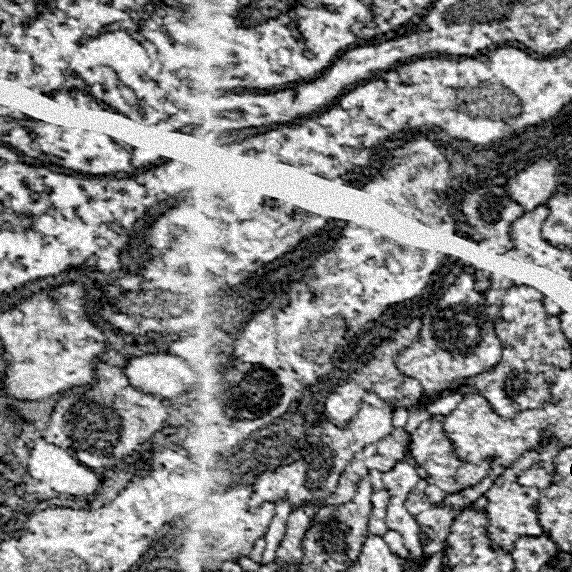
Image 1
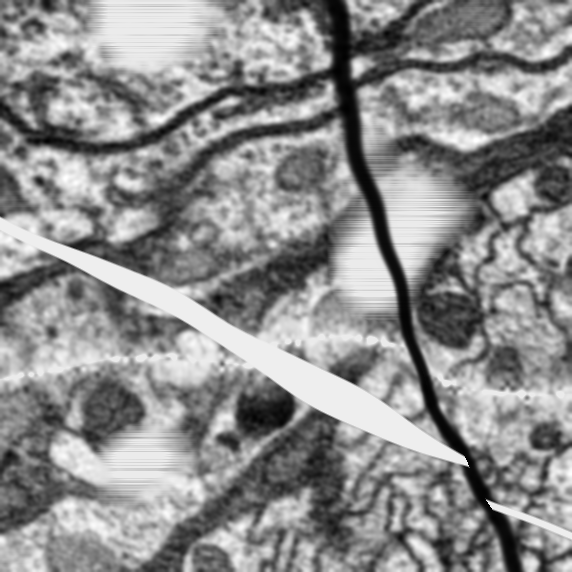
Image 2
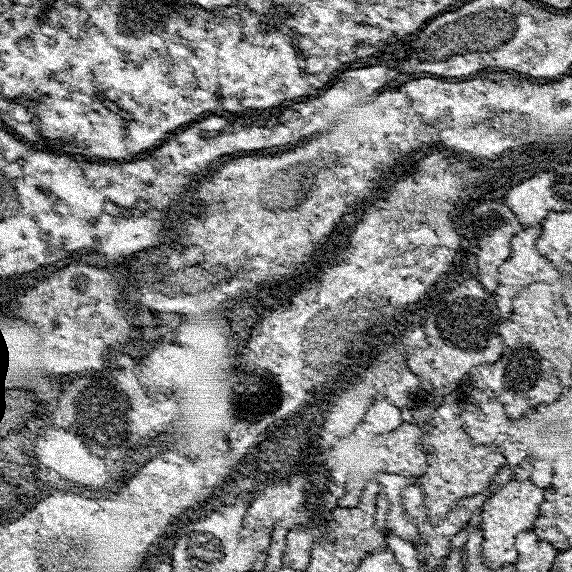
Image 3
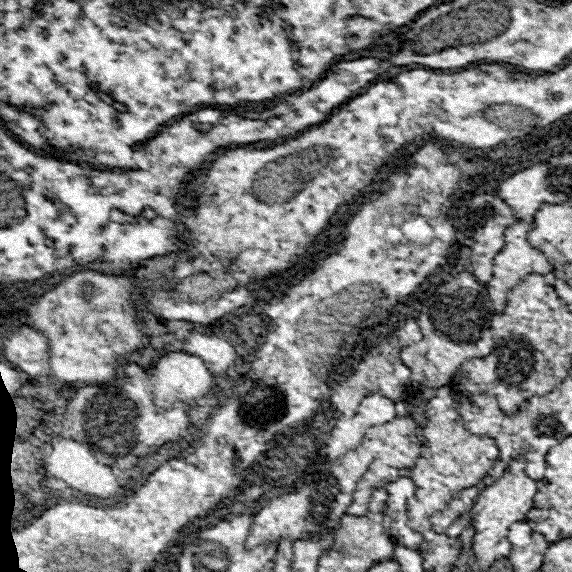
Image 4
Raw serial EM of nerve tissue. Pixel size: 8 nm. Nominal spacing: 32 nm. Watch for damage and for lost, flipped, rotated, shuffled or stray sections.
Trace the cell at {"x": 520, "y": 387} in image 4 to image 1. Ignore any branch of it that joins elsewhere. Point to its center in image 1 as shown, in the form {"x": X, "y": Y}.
{"x": 533, "y": 351}

